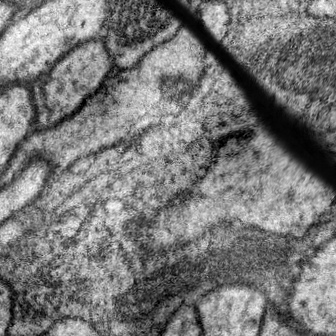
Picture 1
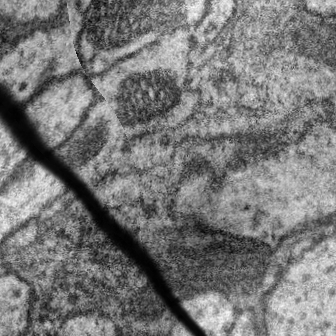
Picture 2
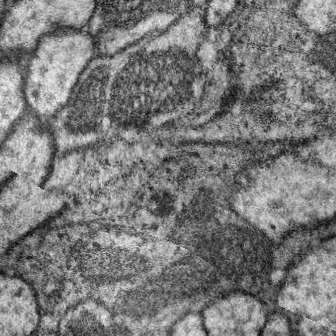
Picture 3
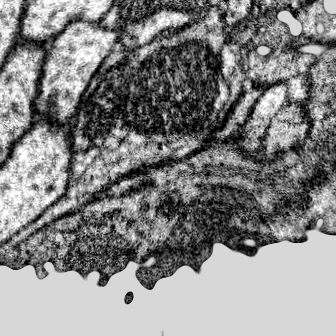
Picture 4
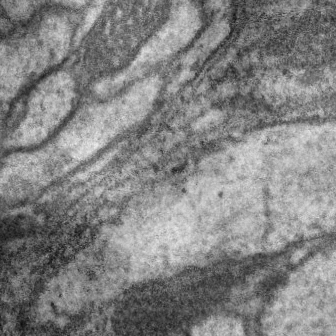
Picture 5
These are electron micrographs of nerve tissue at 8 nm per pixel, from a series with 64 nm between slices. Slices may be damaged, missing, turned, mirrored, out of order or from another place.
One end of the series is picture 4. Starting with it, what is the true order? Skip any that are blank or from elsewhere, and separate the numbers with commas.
4, 3, 2, 1, 5

